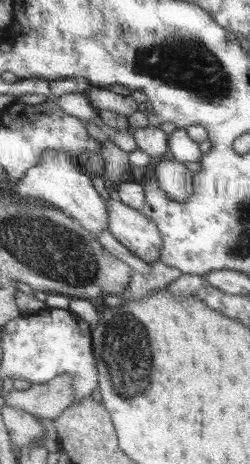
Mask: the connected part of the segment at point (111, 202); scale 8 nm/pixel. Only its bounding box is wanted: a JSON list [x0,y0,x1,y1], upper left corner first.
[106,193,165,263]

